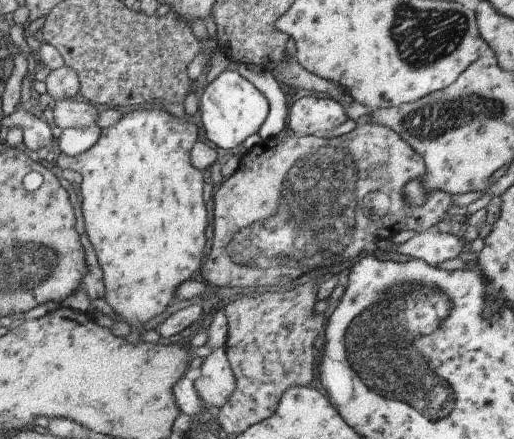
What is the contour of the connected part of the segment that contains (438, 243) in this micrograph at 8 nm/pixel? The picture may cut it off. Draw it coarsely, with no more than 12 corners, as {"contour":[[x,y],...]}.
{"contour":[[441,231],[416,233],[396,247],[431,266],[465,250],[462,237]]}

